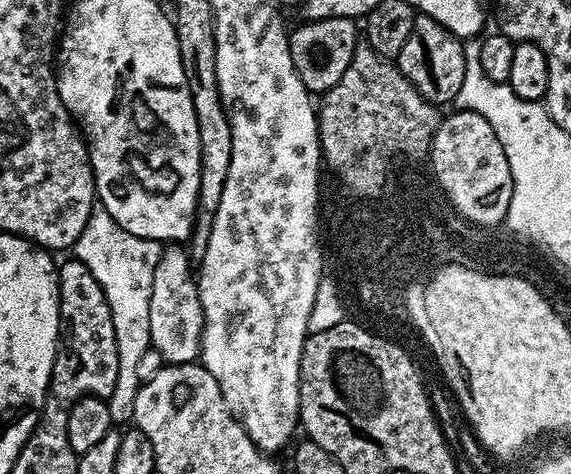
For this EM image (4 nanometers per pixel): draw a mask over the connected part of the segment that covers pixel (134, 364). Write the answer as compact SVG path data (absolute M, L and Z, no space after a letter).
M94 205L91 216L87 220L87 228L79 236L79 240L71 247L72 253L87 268L91 268L91 276L99 280L103 292L107 296L107 304L111 304L111 320L115 320L115 348L119 352L119 376L115 376L115 392L107 395L111 408L111 420L114 424L132 423L135 412L135 396L143 381L141 374L141 361L145 353L151 350L151 284L155 280L155 266L159 264L162 243L147 240L143 236L131 236L127 228L119 228L119 224L107 212L104 206Z

